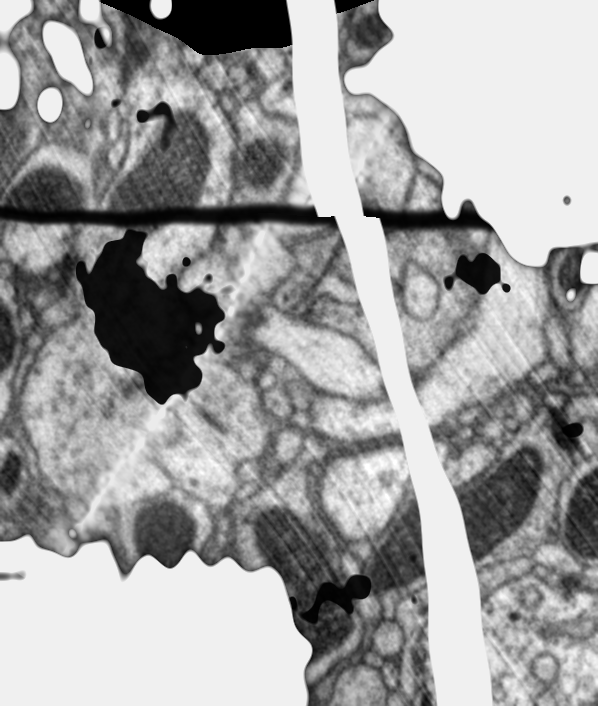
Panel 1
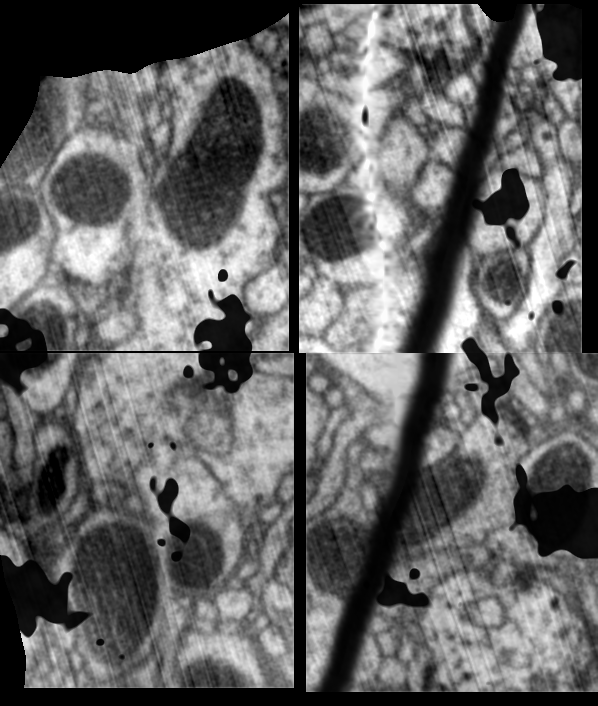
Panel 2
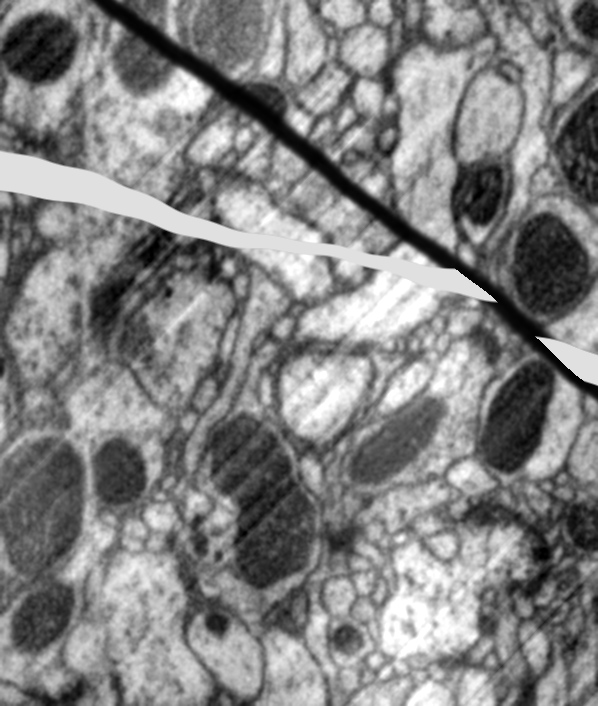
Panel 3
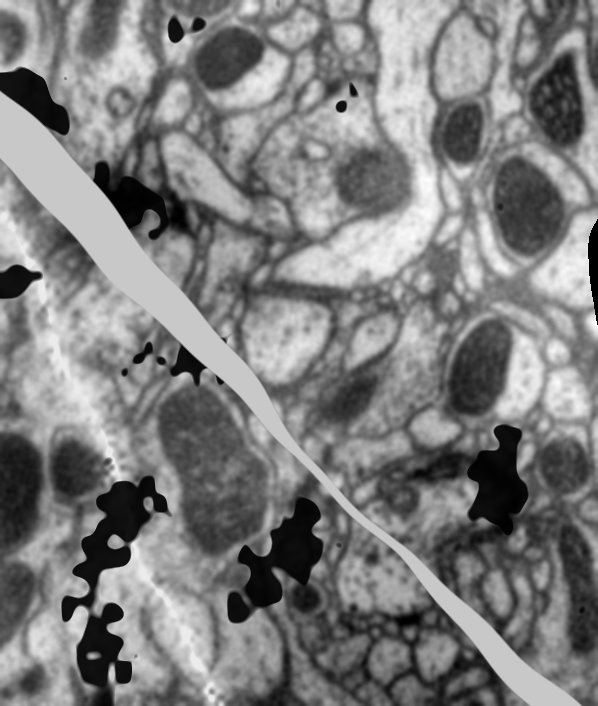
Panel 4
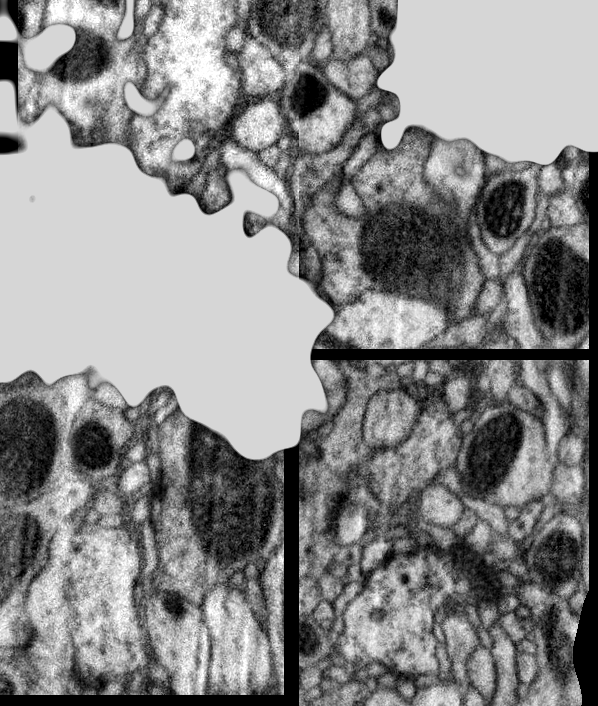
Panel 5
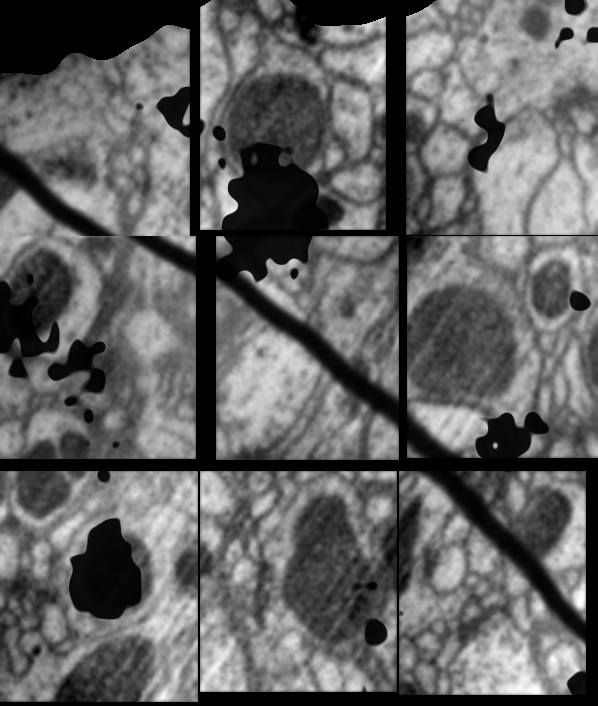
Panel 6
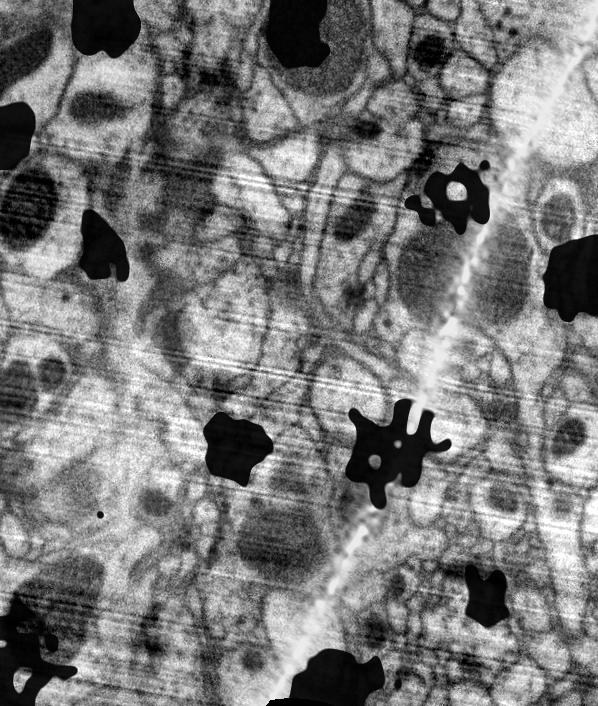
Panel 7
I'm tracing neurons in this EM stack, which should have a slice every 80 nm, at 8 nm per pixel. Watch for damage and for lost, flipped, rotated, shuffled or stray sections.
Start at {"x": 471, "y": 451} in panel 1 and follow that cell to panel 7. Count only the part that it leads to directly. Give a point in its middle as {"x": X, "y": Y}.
{"x": 456, "y": 424}

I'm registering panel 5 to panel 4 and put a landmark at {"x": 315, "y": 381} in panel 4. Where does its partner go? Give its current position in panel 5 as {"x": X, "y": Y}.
{"x": 334, "y": 441}

